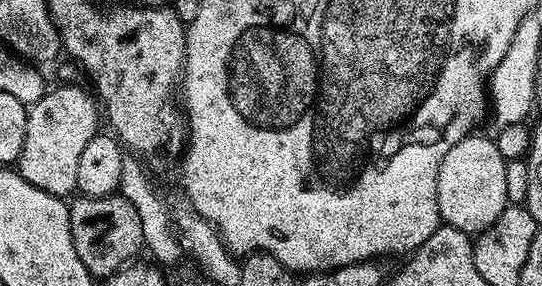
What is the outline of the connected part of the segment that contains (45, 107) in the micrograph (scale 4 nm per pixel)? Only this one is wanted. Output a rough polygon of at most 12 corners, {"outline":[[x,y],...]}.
{"outline":[[63,83],[28,108],[17,170],[67,199],[100,132],[96,98]]}

